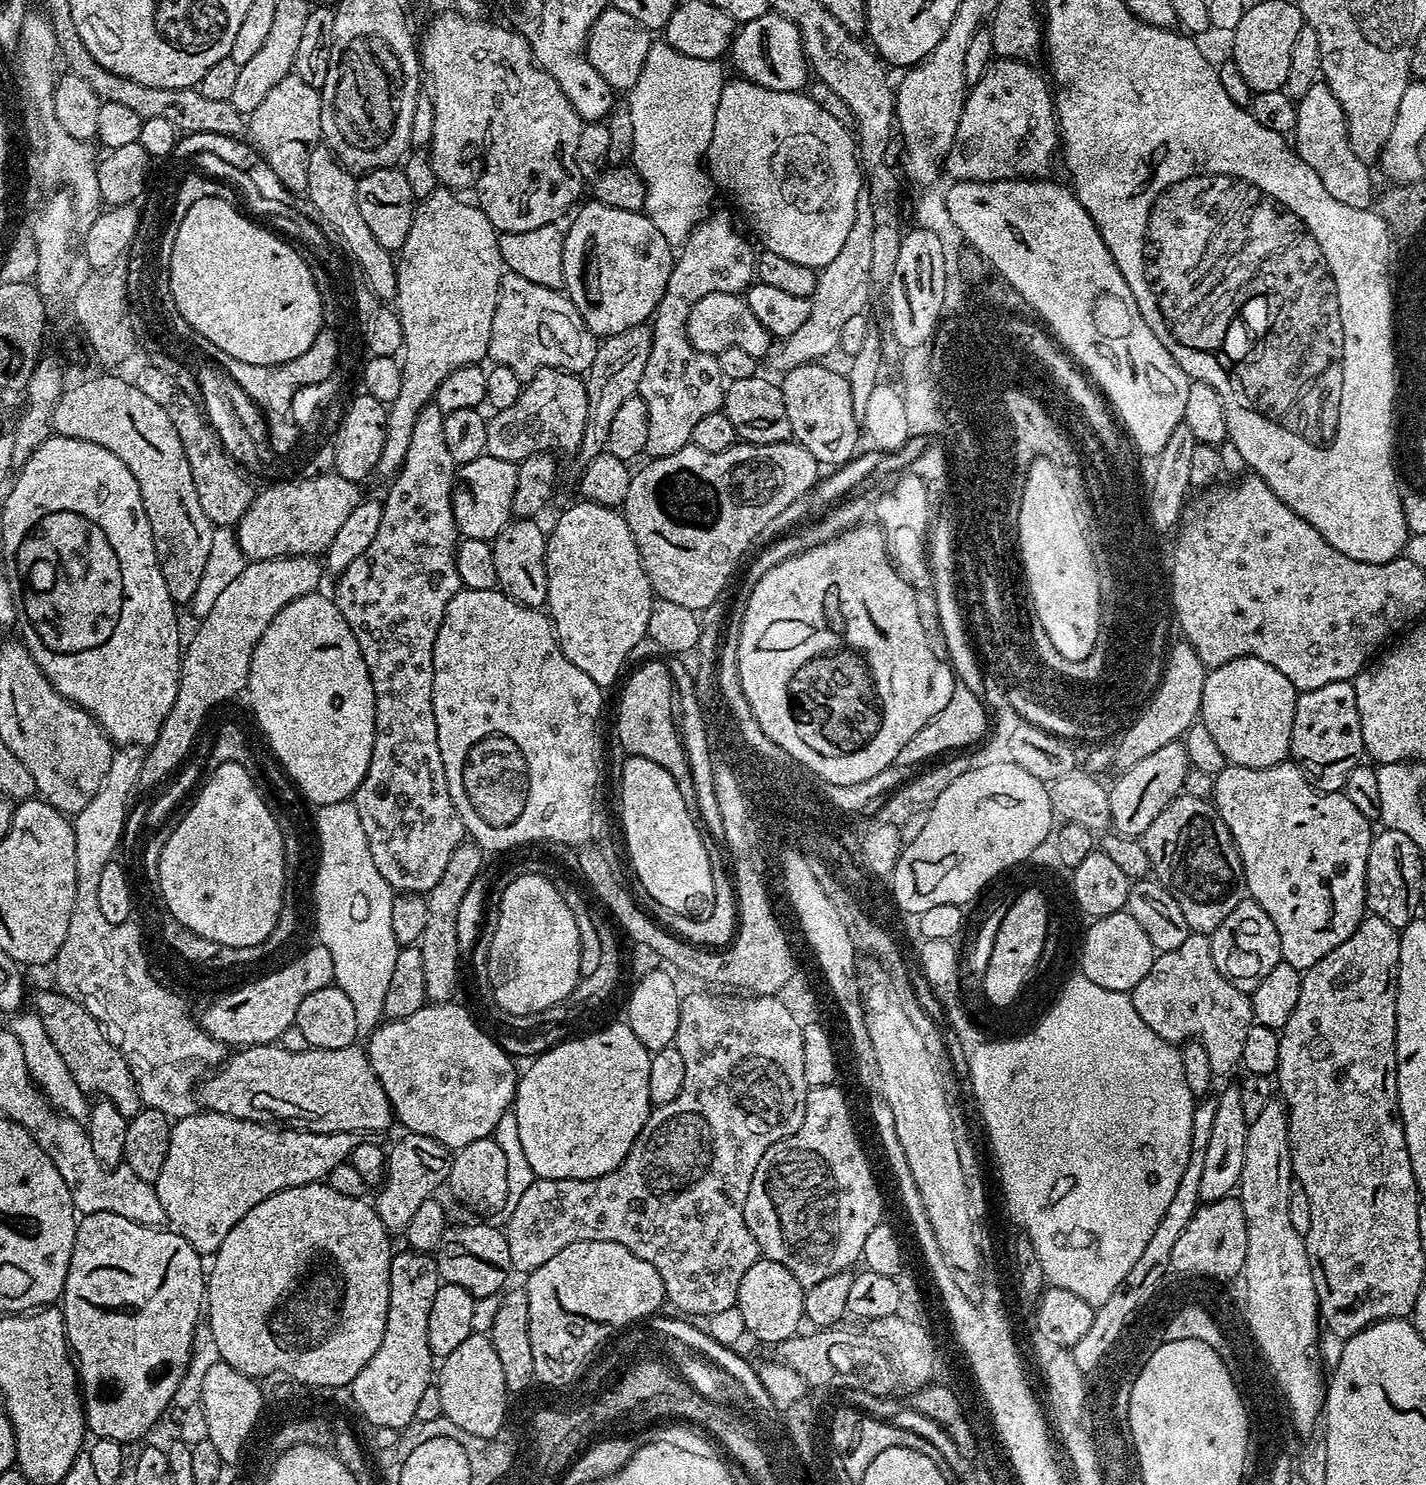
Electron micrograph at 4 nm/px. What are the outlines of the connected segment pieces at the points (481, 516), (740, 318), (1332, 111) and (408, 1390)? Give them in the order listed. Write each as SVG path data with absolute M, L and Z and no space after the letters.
M487 454L474 458L474 462L459 465L456 487L452 489L452 509L456 527L463 539L491 542L510 523L514 516L512 503L518 474L518 467L513 461Z
M715 292L706 294L706 298L698 298L698 302L694 302L690 310L686 330L692 345L703 352L719 354L737 348L744 350L746 354L763 358L774 348L772 333L768 332L766 326L762 326L762 322L754 316L754 310L750 310L747 299L734 292Z
M1318 82L1306 90L1306 94L1296 105L1296 130L1294 133L1294 147L1297 154L1318 174L1322 186L1330 193L1330 198L1343 202L1346 206L1354 206L1354 210L1371 209L1374 204L1374 182L1369 165L1354 154L1354 146L1348 137L1348 123L1346 114L1334 98L1328 85Z
M397 1251L392 1257L390 1302L382 1346L378 1346L374 1358L362 1366L350 1385L357 1410L372 1423L373 1429L402 1430L413 1423L422 1393L434 1380L434 1357L430 1350L430 1338L426 1338L426 1326L430 1326L430 1306L442 1281L435 1259L429 1253L405 1251Z

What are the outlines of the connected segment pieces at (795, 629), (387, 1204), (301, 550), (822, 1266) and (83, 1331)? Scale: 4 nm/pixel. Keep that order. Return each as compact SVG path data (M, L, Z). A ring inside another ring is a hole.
M875 522L857 523L824 539L828 540L798 553L797 556L785 555L779 562L771 565L773 568L766 569L757 578L748 600L743 601L744 617L738 642L737 666L742 690L750 702L751 719L756 719L755 727L771 733L788 751L802 756L803 761L807 761L812 768L824 773L827 777L825 785L854 786L874 778L899 761L902 746L906 746L906 742L910 742L910 738L914 738L914 734L918 734L918 730L929 724L942 710L942 706L950 702L950 694L957 688L958 681L951 667L941 657L941 661L936 657L936 652L928 641L929 629L918 614L915 601L917 589L911 588L906 578L902 578L902 574L896 571L880 525Z
M408 1132L386 1152L384 1179L379 1185L374 1207L378 1218L387 1226L389 1233L403 1233L417 1213L418 1206L437 1195L436 1187L449 1183L453 1153L445 1144L438 1143L426 1134Z
M335 472L318 474L310 478L288 478L281 484L272 484L255 493L252 505L246 510L246 514L235 525L234 531L240 548L249 561L276 560L280 556L306 556L321 555L338 534L339 527L349 518L354 507L361 504L364 499L363 488L357 481L342 478Z
M827 1084L821 1088L808 1089L806 1114L802 1118L802 1126L798 1126L798 1130L794 1134L774 1142L770 1146L770 1150L766 1150L766 1154L762 1154L762 1162L758 1162L758 1170L754 1170L754 1178L750 1182L750 1194L746 1194L744 1217L746 1218L746 1226L750 1230L750 1234L754 1234L761 1253L767 1259L782 1262L782 1266L786 1266L786 1270L790 1270L790 1274L794 1274L794 1278L798 1278L798 1282L803 1284L805 1289L822 1282L824 1278L830 1278L839 1272L849 1271L853 1267L851 1264L855 1260L857 1263L861 1259L862 1246L866 1246L866 1237L869 1236L870 1230L874 1230L874 1226L878 1226L885 1219L884 1200L880 1197L880 1188L876 1185L872 1164L868 1161L868 1156L864 1153L859 1138L856 1137L856 1128L852 1125L852 1112L848 1109L848 1100L844 1097L840 1086Z
M90 1214L81 1215L76 1225L74 1238L74 1254L70 1254L70 1270L66 1270L66 1286L62 1297L64 1314L64 1333L68 1335L68 1347L74 1357L80 1394L84 1405L84 1423L87 1431L96 1438L110 1438L122 1445L131 1445L131 1440L140 1440L160 1419L164 1411L172 1404L184 1375L188 1372L188 1363L192 1360L192 1348L196 1344L196 1329L201 1327L202 1313L206 1308L206 1264L199 1252L186 1242L178 1233L167 1227L151 1228L138 1222L130 1222L130 1218L122 1218L122 1214Z

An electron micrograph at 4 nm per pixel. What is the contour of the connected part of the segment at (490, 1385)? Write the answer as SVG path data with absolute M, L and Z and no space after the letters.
M473 1332L466 1342L459 1344L438 1364L439 1375L435 1377L434 1386L438 1390L438 1398L442 1398L443 1415L461 1430L467 1430L478 1438L496 1432L500 1427L504 1405L509 1402L508 1398L496 1394L496 1386L502 1382L502 1372L496 1372L496 1366L502 1368L502 1362L494 1351L494 1342L491 1335L482 1332Z

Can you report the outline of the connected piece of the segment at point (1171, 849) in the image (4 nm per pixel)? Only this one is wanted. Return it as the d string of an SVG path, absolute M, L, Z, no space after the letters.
M1183 794L1177 796L1169 802L1166 810L1162 810L1162 814L1158 814L1158 818L1154 818L1154 822L1150 822L1150 826L1144 831L1142 843L1149 855L1151 875L1167 888L1174 902L1182 906L1182 915L1186 917L1193 933L1211 934L1215 928L1222 926L1226 914L1231 914L1234 906L1246 899L1242 858L1226 822L1222 822L1216 812L1215 803Z

